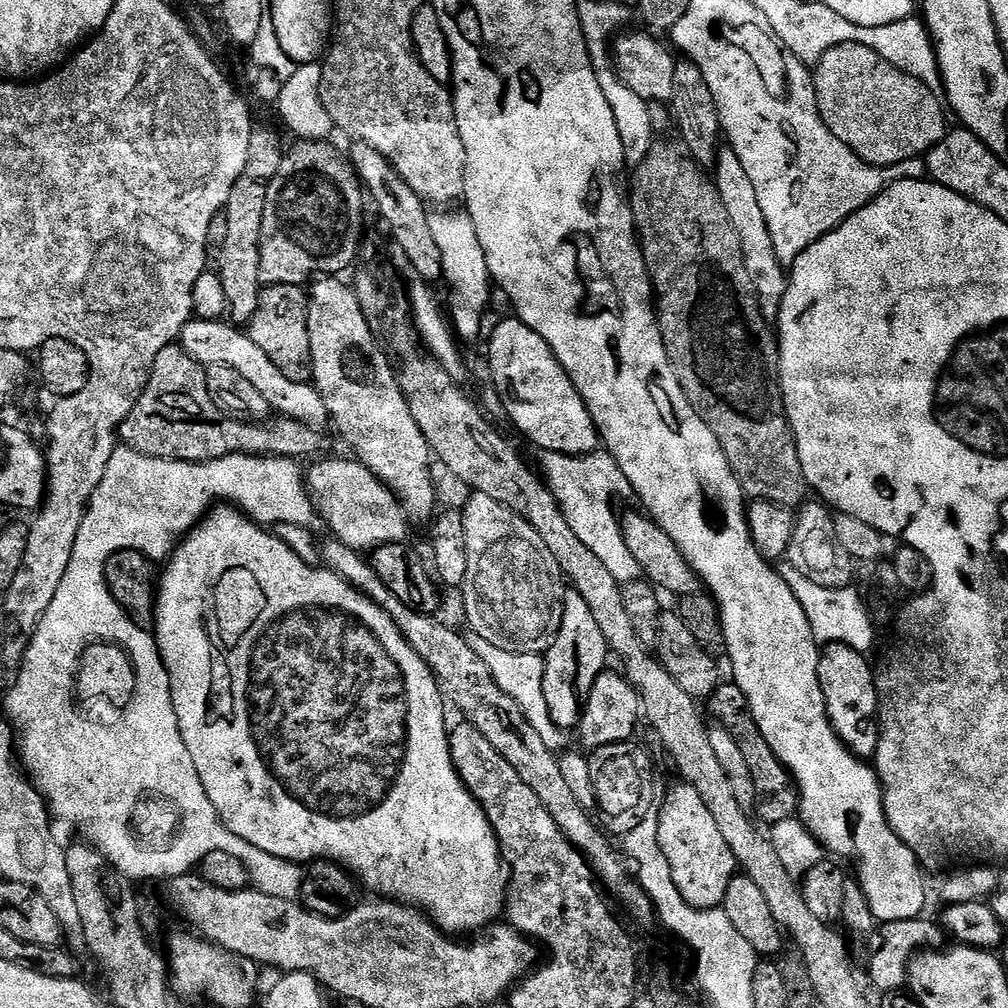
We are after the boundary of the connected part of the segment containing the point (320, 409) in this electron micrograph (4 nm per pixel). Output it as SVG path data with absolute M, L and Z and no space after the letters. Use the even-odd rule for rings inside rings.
M195 318L188 321L188 324L181 330L178 343L181 348L205 366L213 364L214 366L230 366L230 370L238 370L242 378L249 380L266 398L269 409L281 417L297 420L311 428L323 429L324 423L329 423L330 417L326 410L326 402L318 394L318 390L311 383L290 382L274 362L270 362L270 357L258 347L258 342L254 342L247 331L233 326L231 323L219 320L197 320Z

